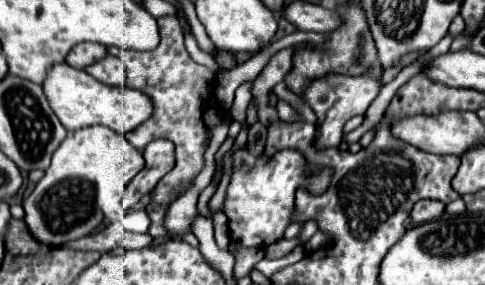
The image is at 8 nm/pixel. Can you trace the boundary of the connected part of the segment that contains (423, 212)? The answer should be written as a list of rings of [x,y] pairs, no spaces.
[[[421,199],[415,203],[413,211],[411,211],[411,219],[415,225],[421,225],[421,223],[429,223],[429,221],[435,221],[443,215],[445,211],[445,205],[441,201],[433,201],[433,199]]]

